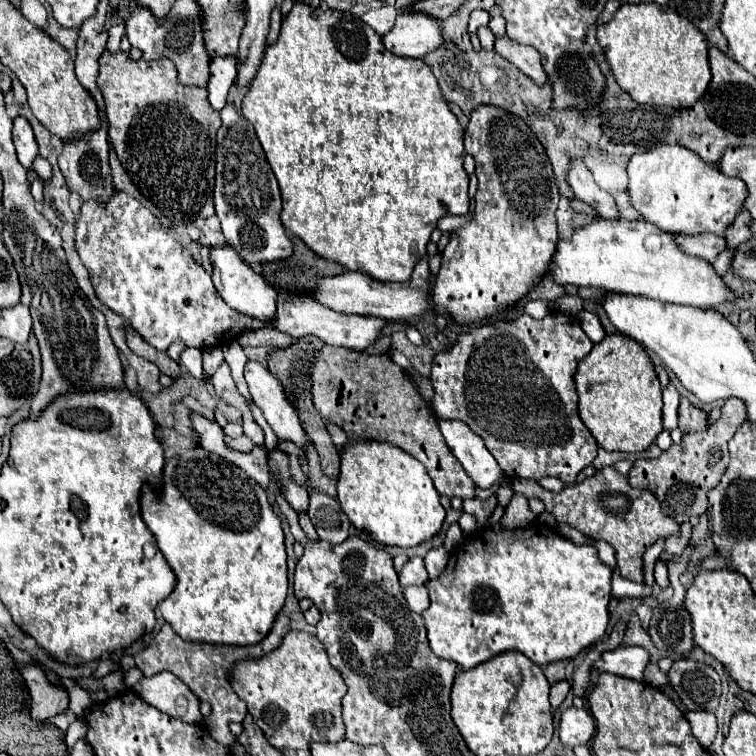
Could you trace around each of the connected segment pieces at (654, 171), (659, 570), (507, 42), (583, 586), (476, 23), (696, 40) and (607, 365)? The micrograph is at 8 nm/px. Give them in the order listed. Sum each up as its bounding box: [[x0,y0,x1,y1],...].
[[626,143,746,235],[654,561,670,589],[494,37,548,85],[422,527,612,669],[468,9,490,33],[596,1,710,109],[574,333,662,453]]

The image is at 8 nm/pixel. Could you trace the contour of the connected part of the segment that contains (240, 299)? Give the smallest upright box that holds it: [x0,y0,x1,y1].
[210,247,276,323]

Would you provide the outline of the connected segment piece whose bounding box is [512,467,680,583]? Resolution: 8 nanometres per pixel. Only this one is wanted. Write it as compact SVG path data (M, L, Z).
M604 467L596 471L592 477L586 477L582 483L572 483L564 487L560 493L546 491L532 479L512 479L512 487L517 493L526 495L528 499L540 499L550 515L556 517L558 523L568 523L582 531L592 539L602 539L616 549L618 571L624 579L642 583L642 555L654 545L660 537L680 535L680 525L662 513L656 497L646 489L636 489L628 485L626 475L620 475L612 467Z

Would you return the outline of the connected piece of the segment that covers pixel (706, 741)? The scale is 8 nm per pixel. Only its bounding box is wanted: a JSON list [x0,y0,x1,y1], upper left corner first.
[686,711,716,749]

